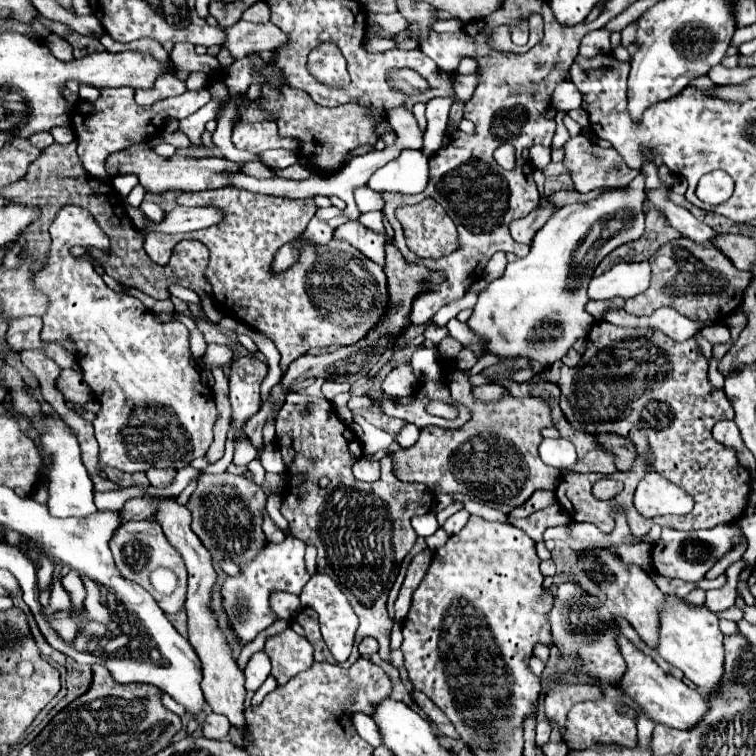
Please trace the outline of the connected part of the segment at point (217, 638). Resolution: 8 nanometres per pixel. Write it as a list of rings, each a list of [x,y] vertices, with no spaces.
[[[159,497],[155,519],[161,523],[169,543],[173,543],[173,547],[185,559],[185,565],[189,571],[189,589],[187,589],[187,601],[185,601],[187,629],[189,629],[189,643],[193,645],[193,649],[199,655],[201,665],[203,665],[203,681],[201,681],[203,695],[205,695],[213,713],[225,715],[229,719],[229,723],[245,735],[245,731],[247,731],[247,721],[245,721],[245,713],[243,713],[245,711],[245,705],[243,705],[243,701],[245,701],[245,687],[243,687],[245,677],[243,677],[243,671],[239,671],[237,663],[233,661],[231,649],[225,643],[221,631],[217,629],[215,615],[209,609],[211,587],[217,579],[215,571],[213,571],[213,563],[211,563],[211,553],[205,549],[205,545],[199,541],[199,537],[191,531],[191,513],[187,507],[181,507],[175,501]]]

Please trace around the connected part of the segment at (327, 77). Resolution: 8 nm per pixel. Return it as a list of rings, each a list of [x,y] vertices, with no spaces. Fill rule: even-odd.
[[[321,43],[309,53],[309,73],[330,87],[343,87],[350,83],[350,76],[345,67],[345,57],[333,43]]]

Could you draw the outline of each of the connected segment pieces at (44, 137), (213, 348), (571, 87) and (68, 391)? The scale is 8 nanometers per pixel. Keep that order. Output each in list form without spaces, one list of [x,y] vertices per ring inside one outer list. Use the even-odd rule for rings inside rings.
[[[39,131],[39,133],[31,135],[29,141],[31,141],[33,145],[37,145],[37,149],[45,149],[45,147],[49,147],[49,145],[53,143],[53,135],[51,135],[49,131]]]
[[[209,343],[207,353],[205,353],[205,369],[209,369],[211,365],[227,365],[231,359],[233,359],[233,353],[229,347]]]
[[[565,79],[557,85],[557,89],[553,91],[553,97],[551,97],[551,107],[565,111],[565,113],[581,107],[581,93],[571,79]]]
[[[63,369],[61,377],[59,377],[59,389],[65,395],[65,401],[75,403],[73,411],[85,411],[85,405],[89,401],[93,401],[93,393],[89,389],[89,385],[83,381],[81,373],[75,373],[71,369]]]

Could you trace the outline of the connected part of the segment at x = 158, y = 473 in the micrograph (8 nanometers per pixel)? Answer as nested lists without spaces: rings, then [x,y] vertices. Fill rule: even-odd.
[[[149,469],[145,475],[147,475],[147,479],[149,479],[149,483],[151,485],[155,485],[155,487],[167,487],[171,481],[173,481],[173,477],[175,477],[175,469]]]

